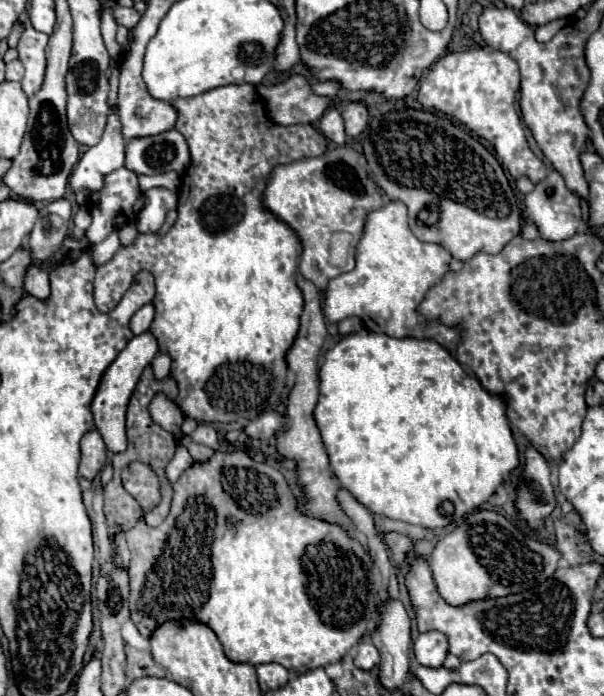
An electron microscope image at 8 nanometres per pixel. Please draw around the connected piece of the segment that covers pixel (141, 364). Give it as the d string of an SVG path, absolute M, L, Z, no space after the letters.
M150 332L134 336L126 344L126 348L116 356L116 360L106 368L106 372L96 388L96 394L92 400L92 414L94 414L98 432L102 434L104 442L106 442L106 448L112 452L126 450L126 408L128 408L130 396L142 376L142 370L152 362L156 352L158 352L158 342Z

